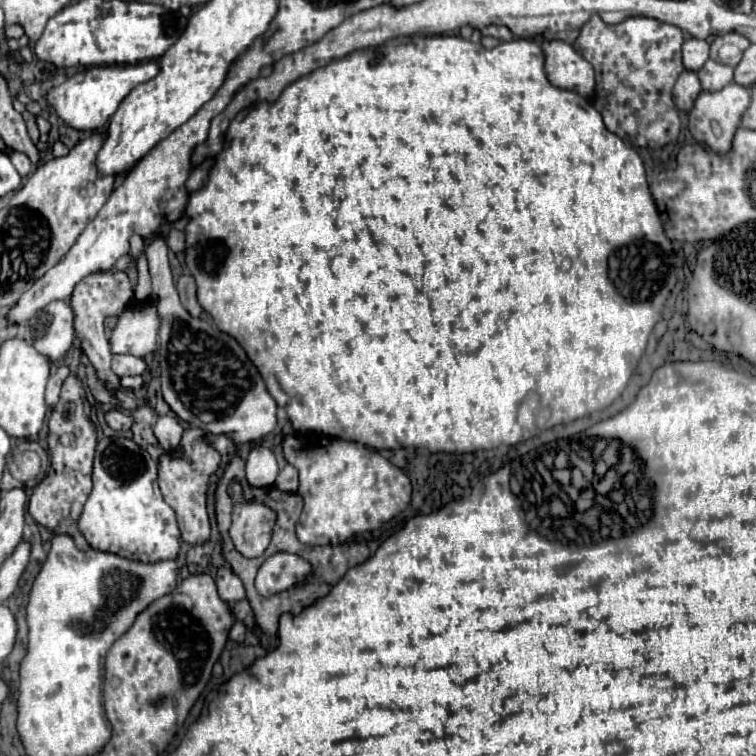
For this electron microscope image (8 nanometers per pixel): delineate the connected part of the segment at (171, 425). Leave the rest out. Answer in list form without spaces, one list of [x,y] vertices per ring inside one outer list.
[[[168,415],[158,417],[156,427],[154,427],[154,435],[164,451],[172,451],[180,445],[182,431],[184,431],[184,427],[180,425],[180,421],[176,417],[168,417]]]

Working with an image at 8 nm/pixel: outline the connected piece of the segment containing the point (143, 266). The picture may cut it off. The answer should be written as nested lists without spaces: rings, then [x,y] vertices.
[[[144,249],[138,257],[138,283],[136,283],[136,289],[134,289],[134,295],[136,295],[136,301],[142,303],[150,297],[152,293],[152,285],[150,285],[150,273],[148,273],[148,261],[146,261],[146,255],[144,255]]]

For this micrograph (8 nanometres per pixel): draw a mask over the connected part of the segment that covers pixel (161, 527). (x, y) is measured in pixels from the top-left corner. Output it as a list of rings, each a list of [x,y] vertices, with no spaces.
[[[104,437],[96,447],[94,457],[94,489],[84,505],[82,517],[78,521],[78,529],[86,537],[92,549],[96,551],[108,551],[132,561],[144,561],[144,563],[156,563],[162,559],[176,559],[180,549],[180,533],[176,525],[176,515],[172,507],[162,499],[160,487],[156,483],[158,479],[158,465],[156,461],[138,447],[132,439],[124,437]]]

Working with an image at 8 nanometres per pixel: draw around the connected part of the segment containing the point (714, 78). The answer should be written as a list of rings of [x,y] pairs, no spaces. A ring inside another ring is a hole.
[[[710,59],[704,63],[702,71],[698,71],[696,75],[698,75],[704,91],[720,91],[722,87],[726,87],[726,83],[732,83],[734,69]]]

